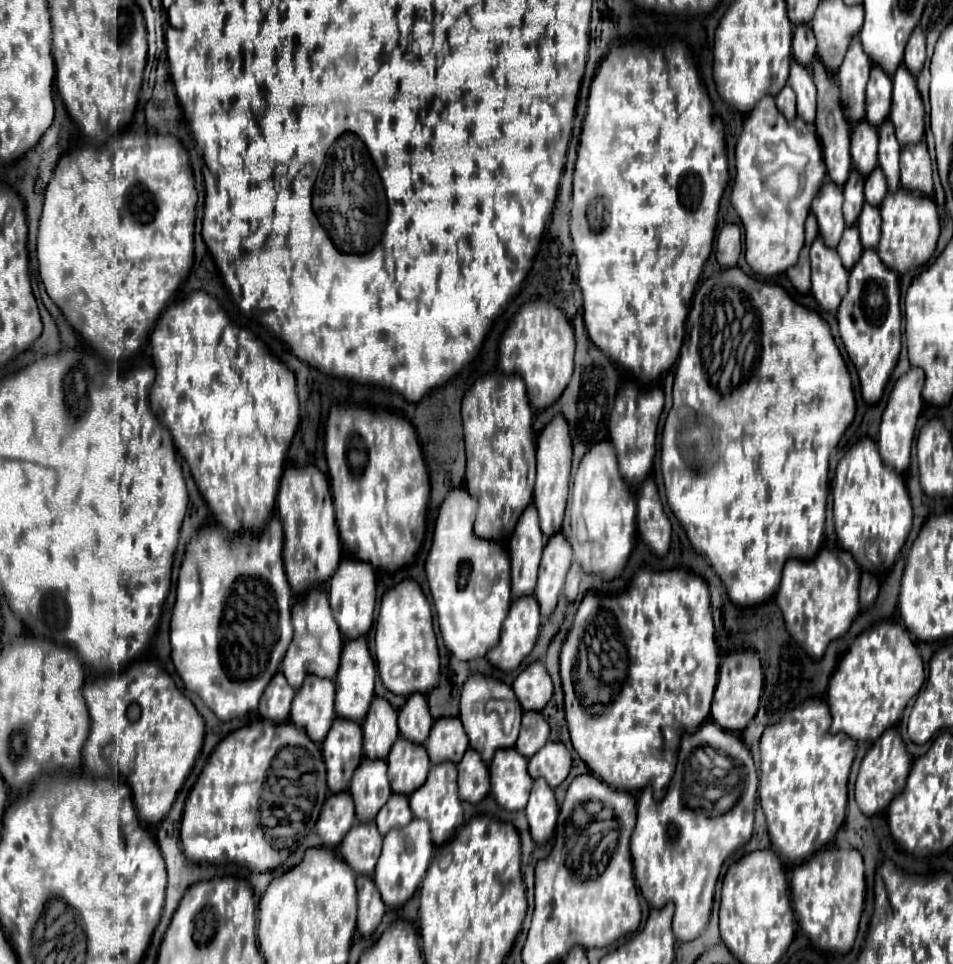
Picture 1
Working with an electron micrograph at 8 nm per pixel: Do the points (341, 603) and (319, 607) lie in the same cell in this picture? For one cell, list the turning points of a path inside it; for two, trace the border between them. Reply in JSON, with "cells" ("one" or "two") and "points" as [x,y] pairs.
{"cells":"two","points":[[326,588],[327,596],[335,620],[338,622],[338,627],[342,632],[343,640],[345,640]]}

